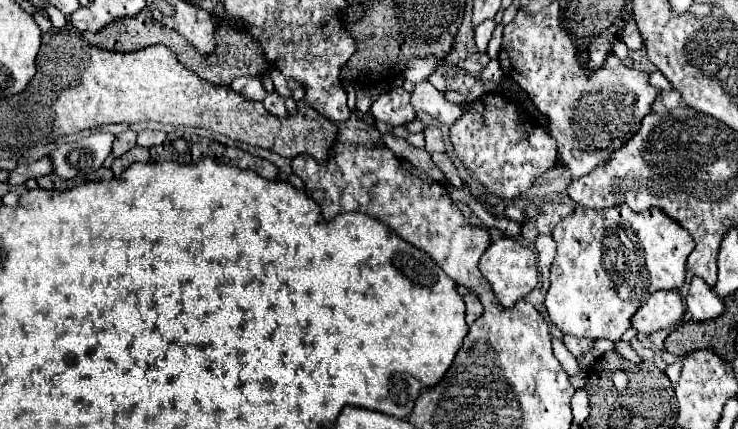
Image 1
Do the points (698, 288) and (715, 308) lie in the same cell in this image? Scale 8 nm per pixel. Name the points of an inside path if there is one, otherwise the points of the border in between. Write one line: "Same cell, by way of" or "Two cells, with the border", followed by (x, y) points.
Same cell, by way of (703, 297)

